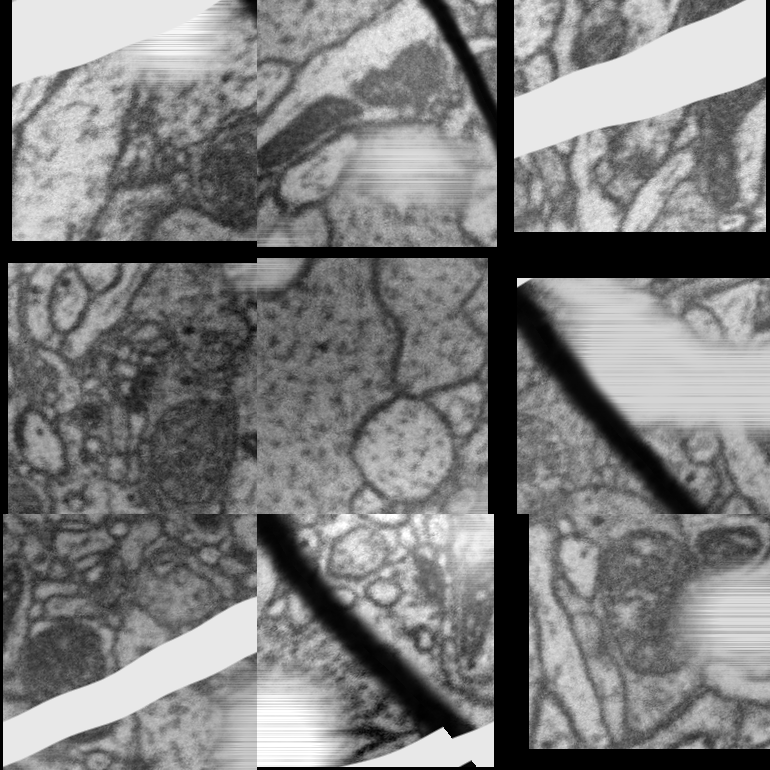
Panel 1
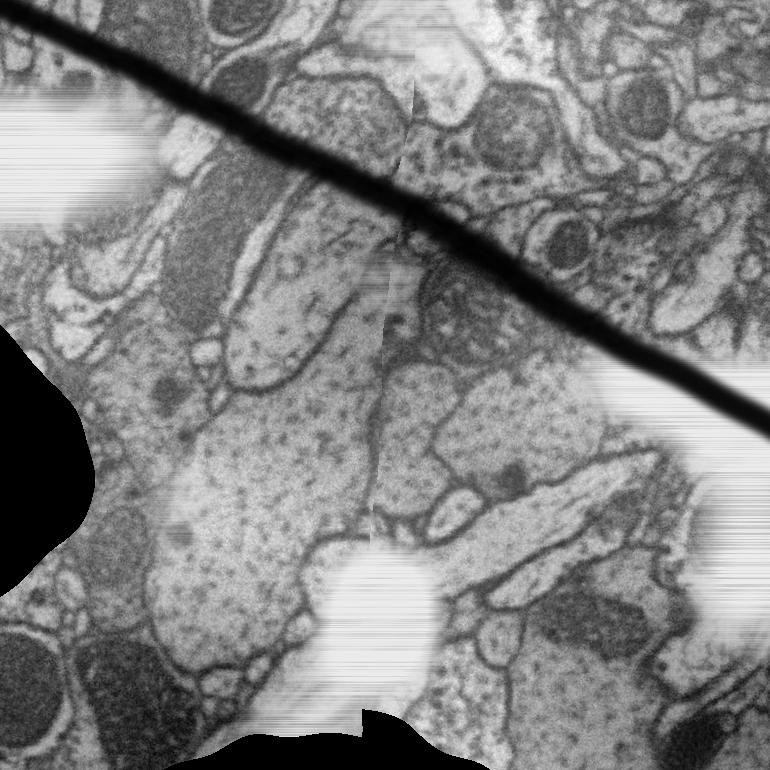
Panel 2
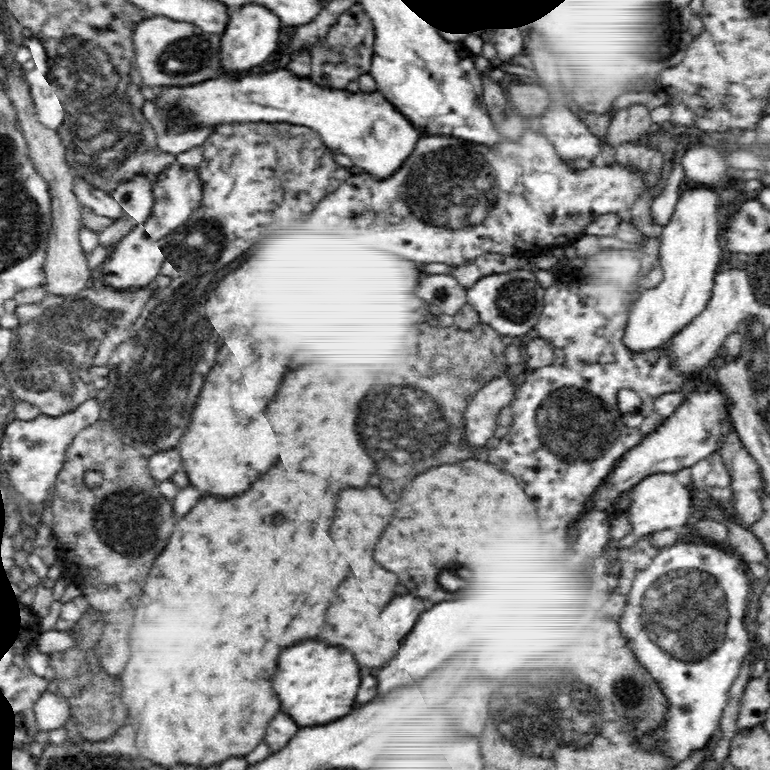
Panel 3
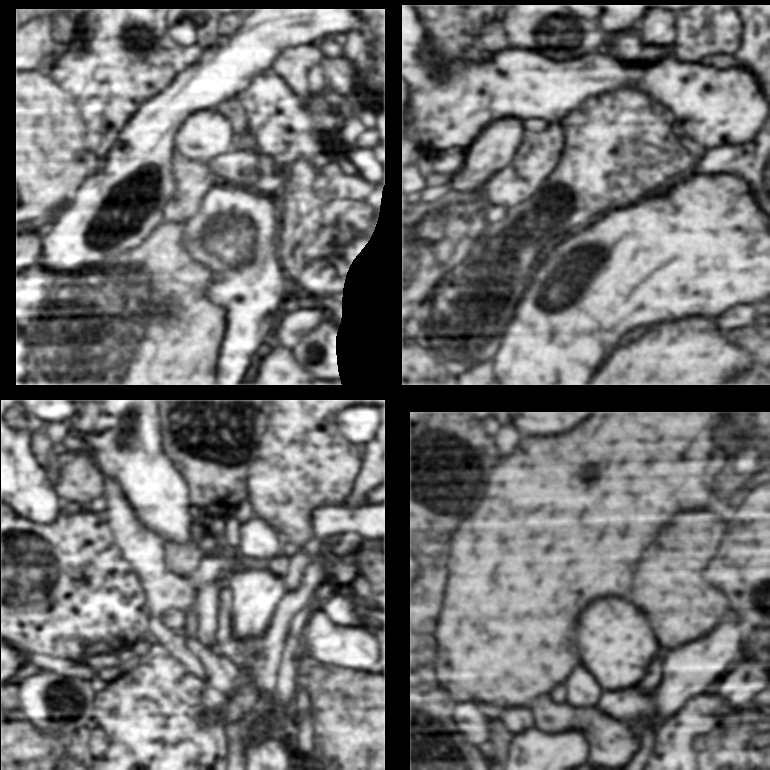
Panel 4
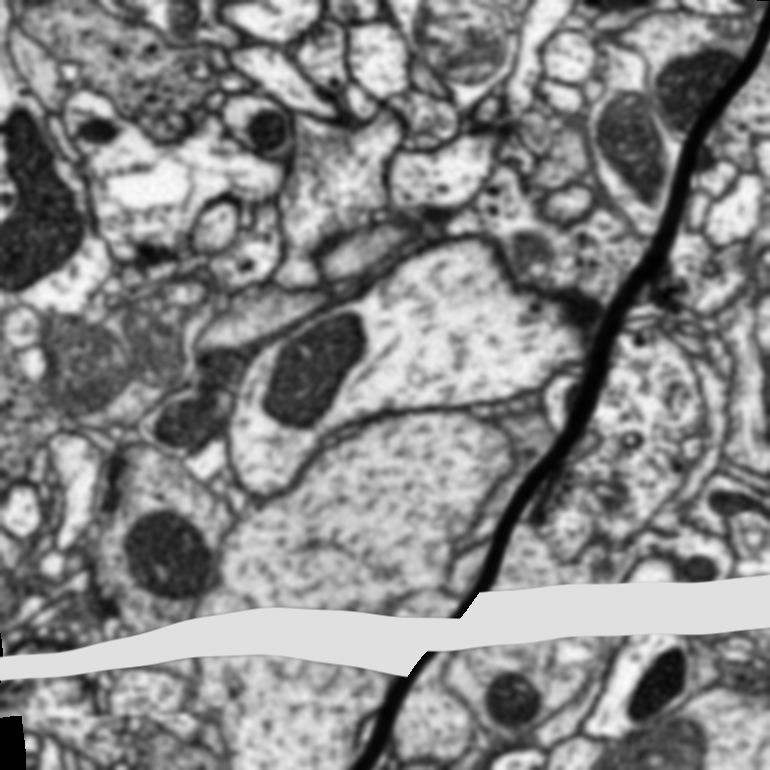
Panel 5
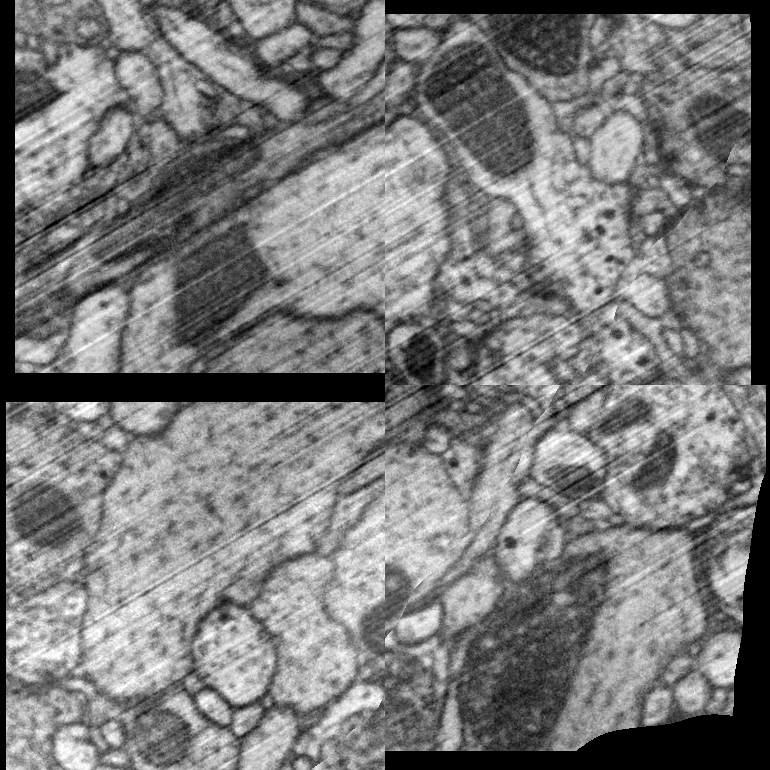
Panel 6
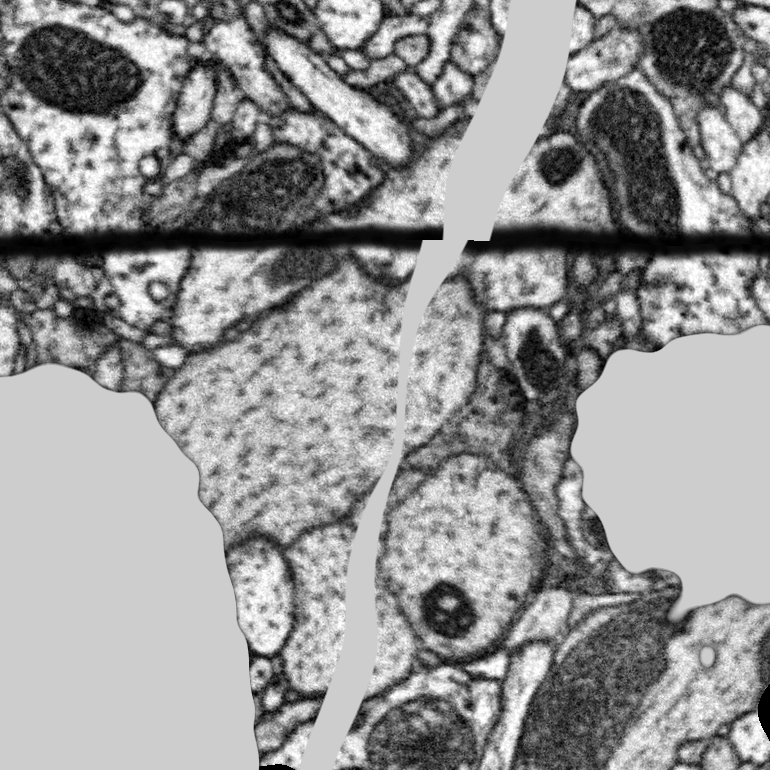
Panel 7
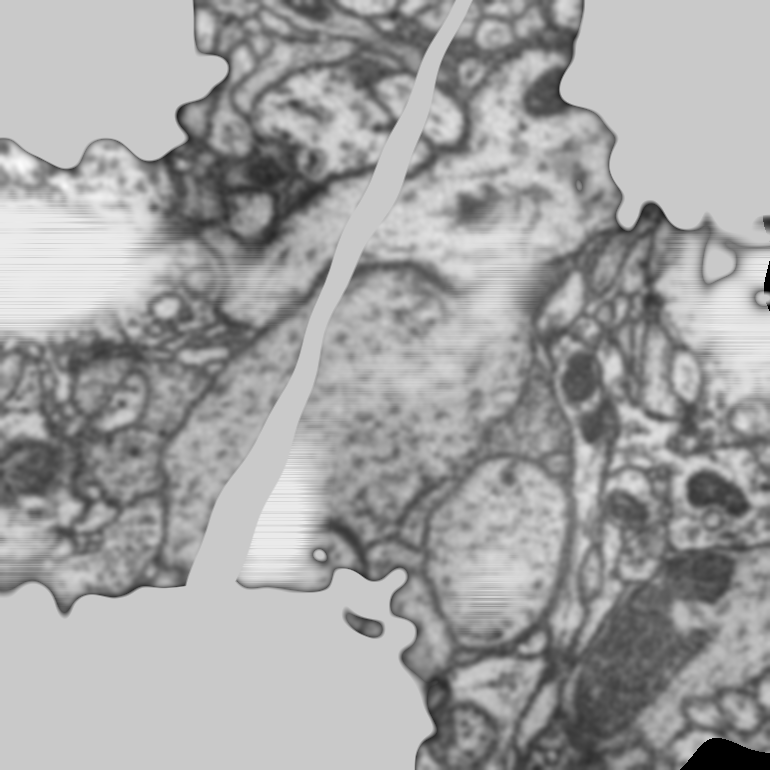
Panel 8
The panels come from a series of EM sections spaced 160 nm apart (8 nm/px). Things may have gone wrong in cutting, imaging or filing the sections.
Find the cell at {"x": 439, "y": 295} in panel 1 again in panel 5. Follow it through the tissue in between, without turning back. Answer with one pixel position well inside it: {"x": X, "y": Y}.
{"x": 428, "y": 722}

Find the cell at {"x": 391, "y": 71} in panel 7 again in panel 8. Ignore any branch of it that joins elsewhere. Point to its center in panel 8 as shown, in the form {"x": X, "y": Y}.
{"x": 288, "y": 56}

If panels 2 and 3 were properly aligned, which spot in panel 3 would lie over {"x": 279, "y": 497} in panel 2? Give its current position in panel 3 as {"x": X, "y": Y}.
{"x": 246, "y": 611}

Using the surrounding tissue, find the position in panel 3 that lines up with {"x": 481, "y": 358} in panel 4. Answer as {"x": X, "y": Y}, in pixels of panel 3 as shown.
{"x": 170, "y": 429}

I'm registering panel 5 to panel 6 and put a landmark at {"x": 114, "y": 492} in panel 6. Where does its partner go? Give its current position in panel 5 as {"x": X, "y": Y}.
{"x": 236, "y": 535}

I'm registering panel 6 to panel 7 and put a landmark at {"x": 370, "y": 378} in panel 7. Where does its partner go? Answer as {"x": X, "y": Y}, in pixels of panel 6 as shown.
{"x": 310, "y": 426}

